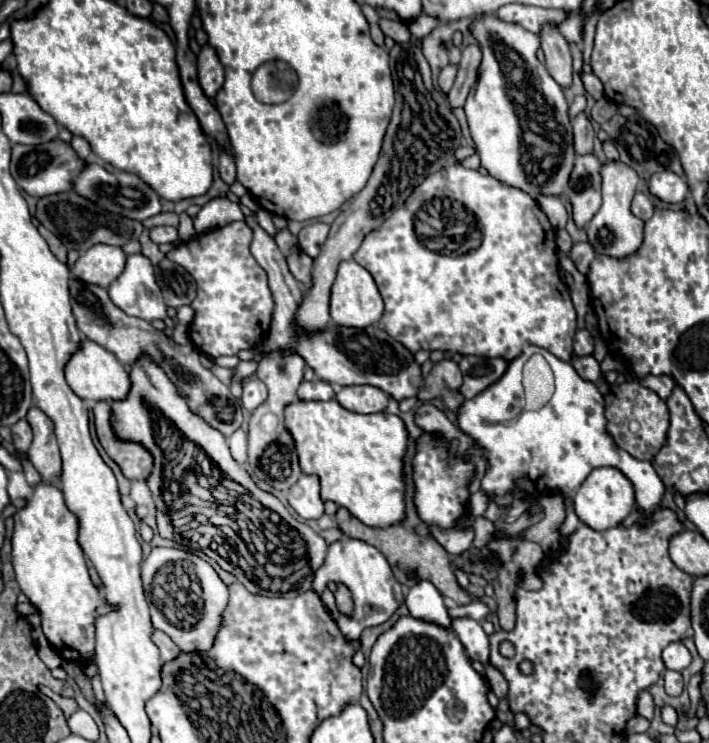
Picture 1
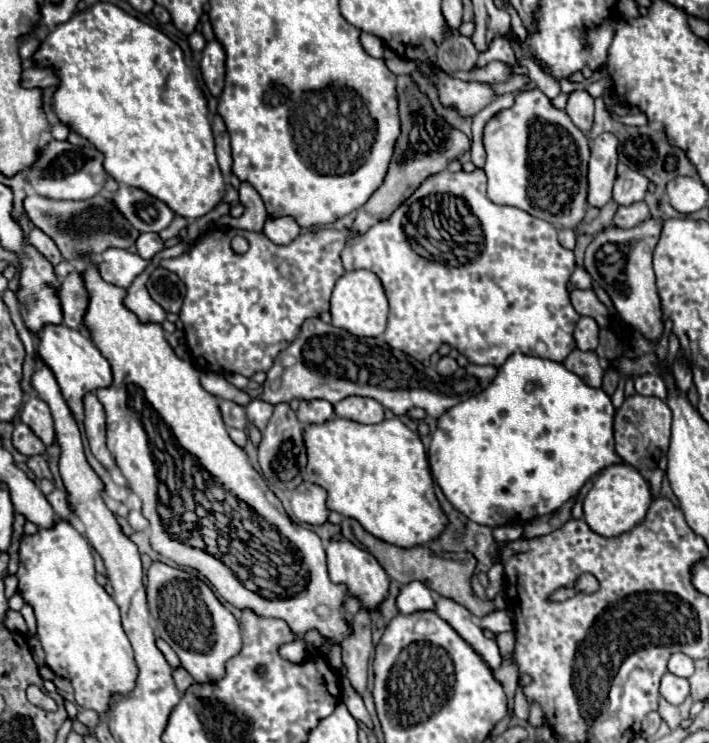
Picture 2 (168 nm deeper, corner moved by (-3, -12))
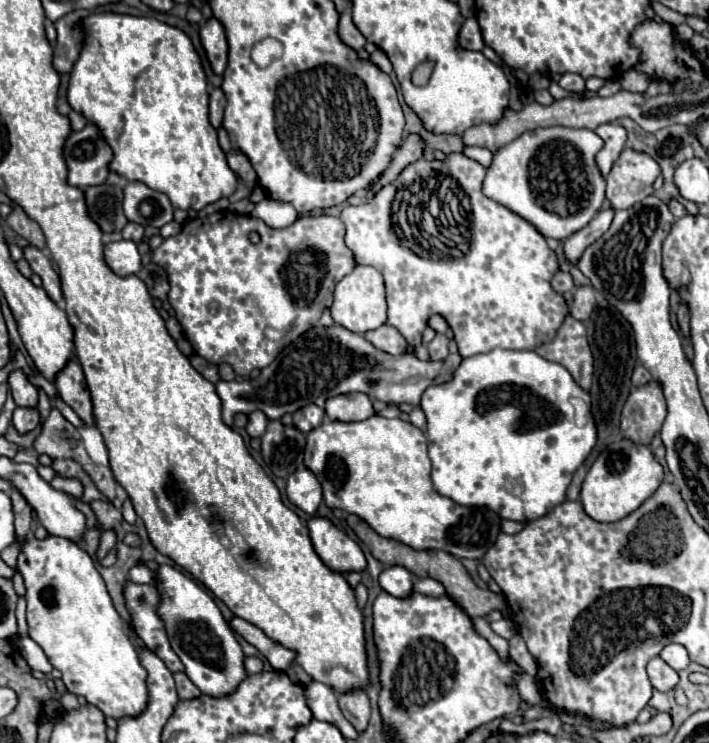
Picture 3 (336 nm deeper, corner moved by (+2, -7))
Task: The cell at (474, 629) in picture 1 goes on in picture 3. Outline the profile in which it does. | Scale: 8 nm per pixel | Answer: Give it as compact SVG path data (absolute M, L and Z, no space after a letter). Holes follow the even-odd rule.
M424 577L424 579L414 579L414 591L422 593L422 595L430 595L430 597L440 597L444 595L444 587L432 579L432 577Z

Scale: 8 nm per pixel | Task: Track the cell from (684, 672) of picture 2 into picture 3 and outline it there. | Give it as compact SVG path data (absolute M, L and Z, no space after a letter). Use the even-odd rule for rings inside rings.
M670 643L666 645L662 651L660 651L660 657L676 671L682 671L688 667L690 663L690 657L688 657L688 651L684 645L676 645L676 643Z

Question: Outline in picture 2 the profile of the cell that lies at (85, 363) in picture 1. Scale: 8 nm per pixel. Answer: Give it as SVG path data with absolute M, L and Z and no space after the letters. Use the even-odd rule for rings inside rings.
M45 326L39 334L39 348L37 348L41 360L53 370L59 388L63 392L65 402L69 404L69 408L73 410L75 418L81 420L81 412L83 412L83 398L89 392L97 392L97 388L109 388L109 384L113 382L113 374L111 374L111 366L107 362L107 358L99 352L99 348L91 342L89 334L83 330L73 330L67 326Z

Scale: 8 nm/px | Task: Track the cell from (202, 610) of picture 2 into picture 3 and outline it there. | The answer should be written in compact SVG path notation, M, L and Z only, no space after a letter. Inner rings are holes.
M160 565L160 569L156 571L156 579L162 597L158 613L166 623L170 645L182 659L188 679L204 695L232 695L232 691L236 691L236 687L248 677L248 673L244 669L244 653L232 629L224 621L222 611L196 581L182 575L170 565Z

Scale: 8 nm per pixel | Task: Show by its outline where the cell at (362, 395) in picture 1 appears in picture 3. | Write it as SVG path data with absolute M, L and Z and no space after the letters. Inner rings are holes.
M348 393L348 395L338 395L328 399L324 407L326 415L332 421L364 421L374 415L370 397L366 393Z

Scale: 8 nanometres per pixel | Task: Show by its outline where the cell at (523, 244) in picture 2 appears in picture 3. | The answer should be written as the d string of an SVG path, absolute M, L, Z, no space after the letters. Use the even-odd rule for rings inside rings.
M448 153L444 161L418 159L392 183L376 191L372 199L360 205L348 205L340 215L346 225L346 245L352 249L356 263L372 265L384 275L388 301L386 323L396 327L410 347L420 345L428 317L434 313L440 313L450 323L462 357L492 349L534 349L554 337L568 313L564 297L550 287L550 279L558 271L556 253L528 221L484 197L484 175L486 169L464 153ZM434 173L456 179L472 205L470 249L462 257L448 255L446 261L430 259L438 255L424 251L420 245L410 243L406 247L400 243L390 221L390 205L396 191Z

